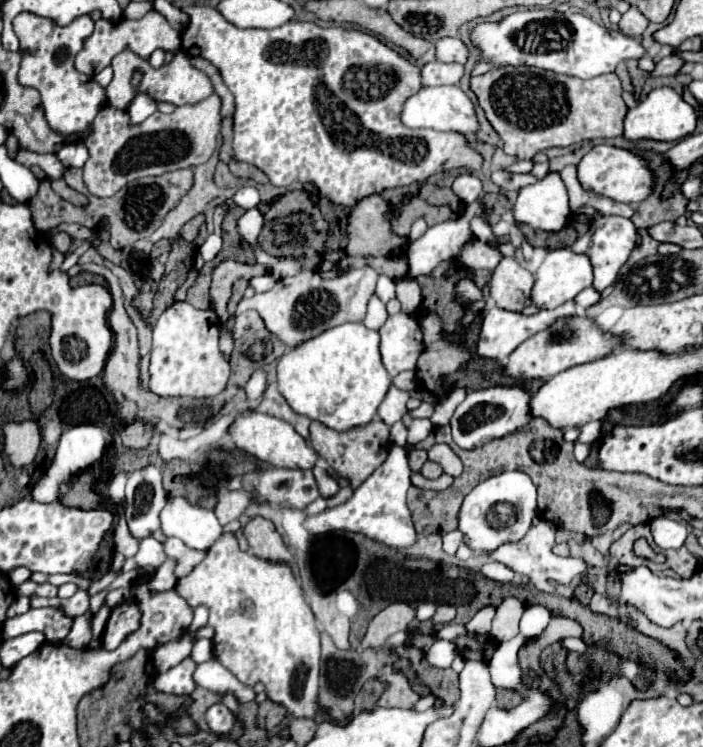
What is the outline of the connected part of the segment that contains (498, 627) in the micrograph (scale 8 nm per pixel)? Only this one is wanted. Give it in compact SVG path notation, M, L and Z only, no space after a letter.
M507 598L507 604L501 604L495 612L491 634L499 642L511 640L519 632L519 620L521 620L523 610L525 610L525 606L517 598Z

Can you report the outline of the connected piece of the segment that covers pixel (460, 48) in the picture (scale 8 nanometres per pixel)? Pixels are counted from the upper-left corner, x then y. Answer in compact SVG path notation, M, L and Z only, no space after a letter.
M441 38L435 42L435 56L441 62L459 62L467 60L467 46L459 38Z

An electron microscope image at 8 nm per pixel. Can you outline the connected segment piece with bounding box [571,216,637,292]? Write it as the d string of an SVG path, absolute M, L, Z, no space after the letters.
M599 216L591 222L589 230L577 238L577 242L571 246L575 254L585 254L593 266L593 288L597 292L603 292L607 286L611 286L621 270L621 266L627 262L631 250L637 244L637 228L629 218L623 216Z

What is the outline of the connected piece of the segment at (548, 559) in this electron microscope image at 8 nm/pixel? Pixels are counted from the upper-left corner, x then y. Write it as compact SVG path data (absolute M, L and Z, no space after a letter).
M540 519L537 526L533 526L527 536L519 542L501 546L499 550L495 550L495 554L489 554L489 558L503 562L505 566L509 566L513 572L523 574L531 580L531 584L541 584L541 582L555 582L555 584L571 584L575 578L581 578L587 572L587 564L581 558L561 558L557 554L553 554L553 545L555 543L556 527L552 522Z

